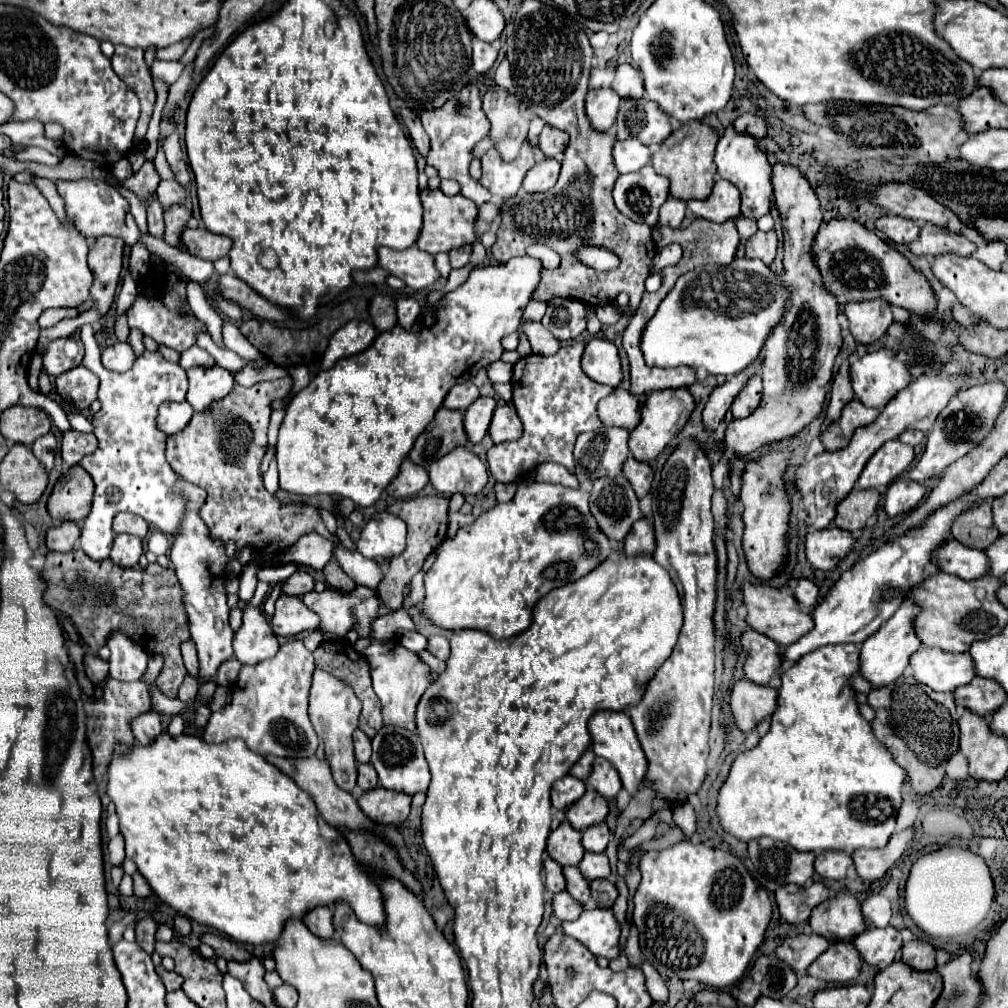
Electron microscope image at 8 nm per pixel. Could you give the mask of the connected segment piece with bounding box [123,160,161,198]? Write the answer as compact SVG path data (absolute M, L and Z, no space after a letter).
M147 160L135 176L123 180L123 186L129 188L129 190L133 190L135 194L147 198L149 192L155 192L159 180L161 180L161 178L159 178L159 172L155 170L155 164L153 164L151 160Z

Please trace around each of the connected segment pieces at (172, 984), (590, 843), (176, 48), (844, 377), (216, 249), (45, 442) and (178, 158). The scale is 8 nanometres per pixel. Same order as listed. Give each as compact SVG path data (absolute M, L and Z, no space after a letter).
M157 966L157 976L163 980L167 992L177 990L177 988L181 988L181 984L183 984L183 978L181 978L177 972L167 972L163 966Z
M605 822L595 824L583 832L583 848L587 852L605 852L605 848L609 844L609 836L611 836L611 832Z
M191 38L183 40L183 42L179 42L179 44L161 48L161 50L157 50L157 58L163 58L163 60L179 60L179 58L185 54L185 50L189 48L189 44L191 44Z
M847 360L841 364L841 368L833 380L831 400L829 400L829 408L827 408L829 422L837 420L841 408L851 400L853 400L853 388L851 388L851 380L849 380L849 360Z
M199 226L195 230L185 228L181 234L181 240L191 254L195 254L197 258L203 258L203 260L211 260L211 262L215 262L221 256L227 256L231 250L231 244L233 244L231 238L207 232L205 226Z
M49 432L49 434L41 436L39 440L35 440L35 444L31 446L33 454L37 456L37 460L39 460L47 470L53 468L53 450L55 450L55 444L57 444L57 440L55 440L53 432Z
M177 132L173 136L169 136L165 142L165 156L167 156L167 164L171 166L173 174L175 174L175 180L185 186L189 182L189 170L187 170L187 162L183 158L183 152L181 152L181 146L179 146L179 136Z

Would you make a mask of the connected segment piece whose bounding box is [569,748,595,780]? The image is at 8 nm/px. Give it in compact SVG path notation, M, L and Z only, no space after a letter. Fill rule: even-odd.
M587 748L585 754L579 758L579 762L575 762L575 764L571 766L569 774L575 776L575 778L581 778L581 780L587 780L587 774L591 772L591 764L593 764L593 760L595 760L595 754L593 754L591 748Z

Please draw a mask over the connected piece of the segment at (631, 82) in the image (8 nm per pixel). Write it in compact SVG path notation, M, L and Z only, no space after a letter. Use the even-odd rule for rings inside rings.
M621 64L617 68L615 80L611 82L611 90L615 90L621 98L641 98L643 96L643 78L639 70L635 70L631 64Z

